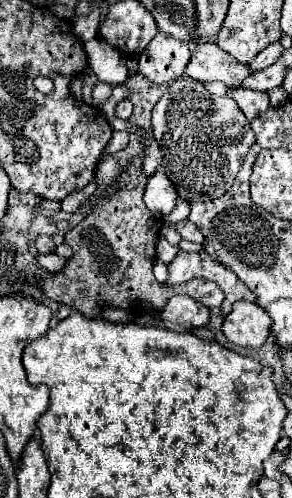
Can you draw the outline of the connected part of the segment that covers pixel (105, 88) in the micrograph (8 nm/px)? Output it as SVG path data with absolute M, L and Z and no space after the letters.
M96 82L94 90L92 90L92 106L100 108L110 96L112 96L112 86L106 82Z

